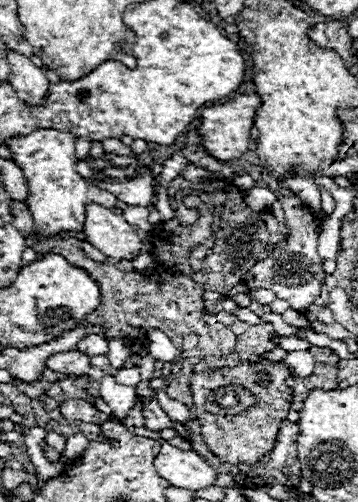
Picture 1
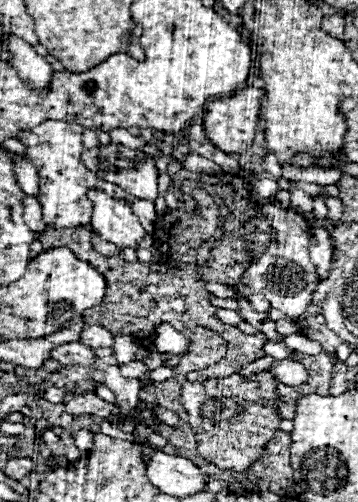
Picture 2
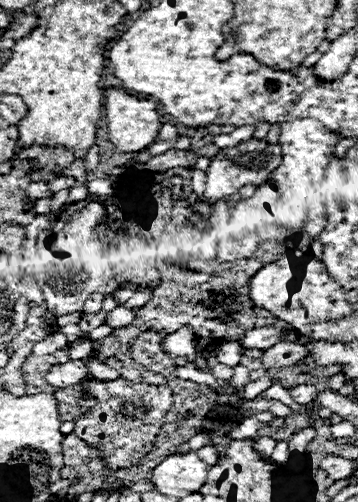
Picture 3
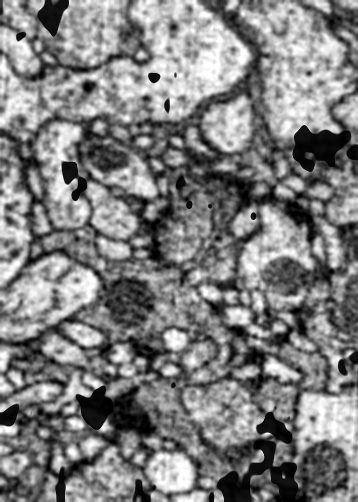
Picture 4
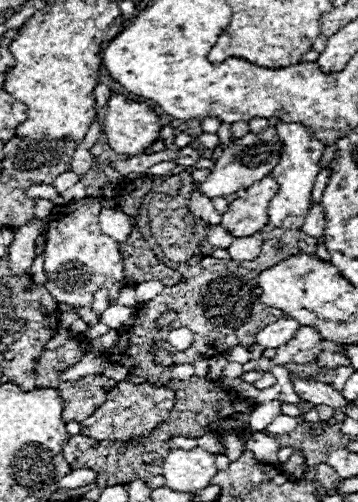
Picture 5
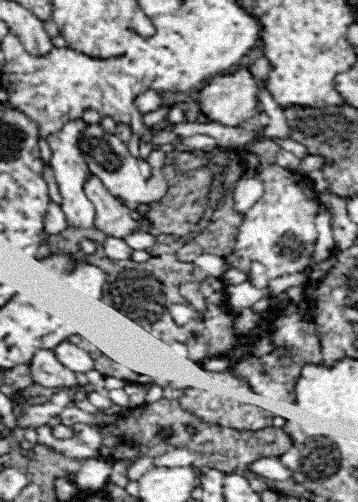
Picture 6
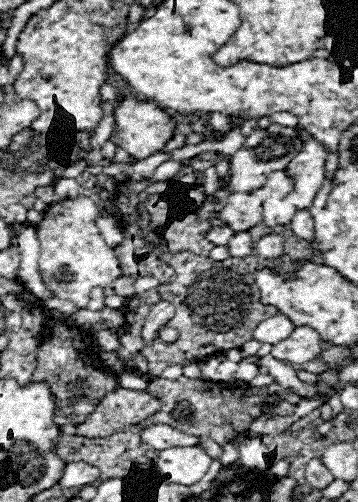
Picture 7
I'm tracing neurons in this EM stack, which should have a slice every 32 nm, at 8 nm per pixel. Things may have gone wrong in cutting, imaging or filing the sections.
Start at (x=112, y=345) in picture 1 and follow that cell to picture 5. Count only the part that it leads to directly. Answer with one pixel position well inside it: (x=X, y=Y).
(x=240, y=354)

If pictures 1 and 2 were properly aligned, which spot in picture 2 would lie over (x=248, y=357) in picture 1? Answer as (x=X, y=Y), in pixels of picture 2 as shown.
(x=241, y=365)

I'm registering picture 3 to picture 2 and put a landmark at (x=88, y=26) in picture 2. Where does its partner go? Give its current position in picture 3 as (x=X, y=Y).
(x=274, y=25)

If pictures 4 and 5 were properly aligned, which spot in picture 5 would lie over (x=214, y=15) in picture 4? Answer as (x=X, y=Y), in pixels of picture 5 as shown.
(x=143, y=15)

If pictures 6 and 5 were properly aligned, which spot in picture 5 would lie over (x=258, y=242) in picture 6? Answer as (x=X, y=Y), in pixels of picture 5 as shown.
(x=104, y=271)

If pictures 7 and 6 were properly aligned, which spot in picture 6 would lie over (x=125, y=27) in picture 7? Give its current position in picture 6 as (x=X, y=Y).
(x=244, y=1)

